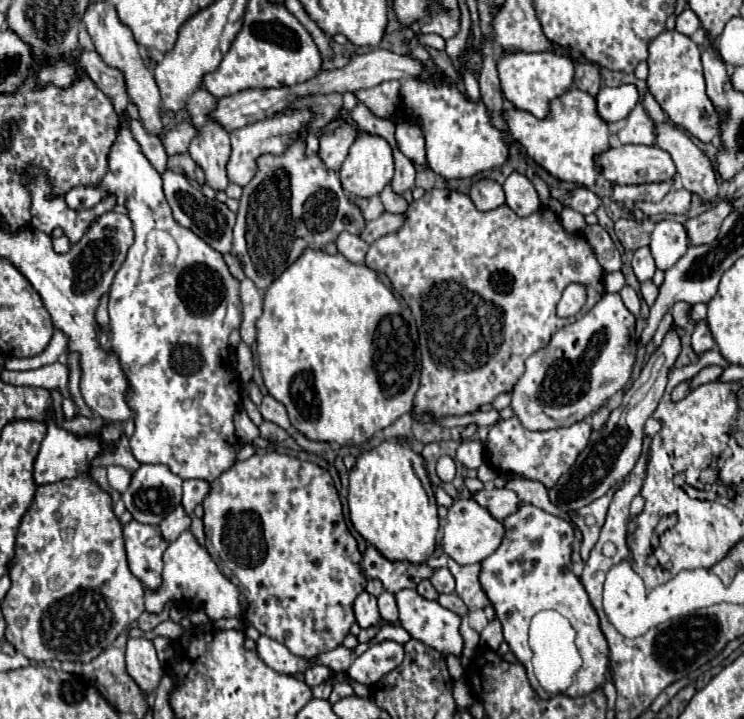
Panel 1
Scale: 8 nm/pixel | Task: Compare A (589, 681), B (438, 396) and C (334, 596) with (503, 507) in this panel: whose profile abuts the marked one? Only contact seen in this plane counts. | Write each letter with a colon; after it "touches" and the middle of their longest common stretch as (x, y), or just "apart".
A: touches (514, 512)
B: apart
C: apart

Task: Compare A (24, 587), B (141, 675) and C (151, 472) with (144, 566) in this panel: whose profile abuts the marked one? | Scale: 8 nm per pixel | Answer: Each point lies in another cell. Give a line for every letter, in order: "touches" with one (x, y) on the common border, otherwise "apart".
A: touches (127, 561)
B: apart
C: touches (145, 523)

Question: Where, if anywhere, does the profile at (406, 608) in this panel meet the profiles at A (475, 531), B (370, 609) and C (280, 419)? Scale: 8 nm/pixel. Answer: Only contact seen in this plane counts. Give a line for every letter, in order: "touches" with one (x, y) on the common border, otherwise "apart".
A: apart
B: apart
C: apart

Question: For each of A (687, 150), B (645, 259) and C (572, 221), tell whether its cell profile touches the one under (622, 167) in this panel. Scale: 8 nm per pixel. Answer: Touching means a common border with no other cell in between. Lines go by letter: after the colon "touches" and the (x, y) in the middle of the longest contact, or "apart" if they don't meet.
A: touches (671, 158)
B: apart
C: apart

